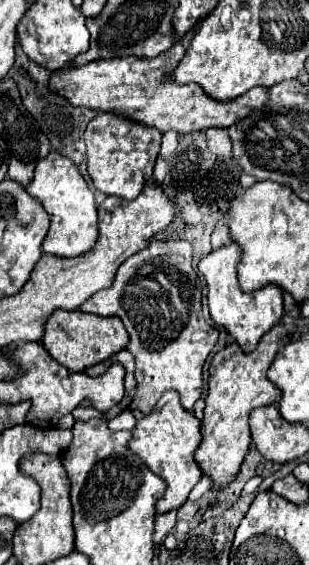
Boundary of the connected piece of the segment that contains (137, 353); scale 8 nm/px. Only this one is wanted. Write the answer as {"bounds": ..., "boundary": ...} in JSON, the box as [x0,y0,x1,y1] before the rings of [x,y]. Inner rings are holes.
{"bounds":[80,239,218,419],"boundary":[[[152,239],[144,251],[132,255],[126,263],[120,265],[112,287],[94,293],[90,299],[86,299],[80,305],[80,311],[94,313],[100,317],[122,319],[130,335],[126,351],[130,351],[136,361],[134,375],[136,375],[138,387],[130,403],[130,411],[134,413],[136,419],[146,417],[154,409],[160,395],[168,389],[174,389],[180,395],[180,403],[186,411],[192,411],[194,403],[202,395],[202,367],[218,341],[218,331],[212,325],[208,325],[202,317],[202,285],[200,285],[198,273],[192,267],[192,245],[188,241]]]}

